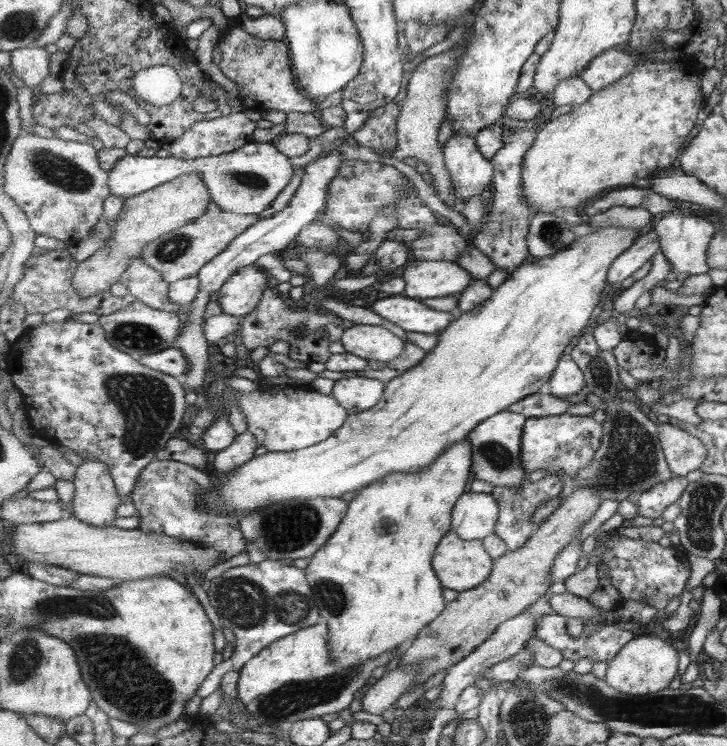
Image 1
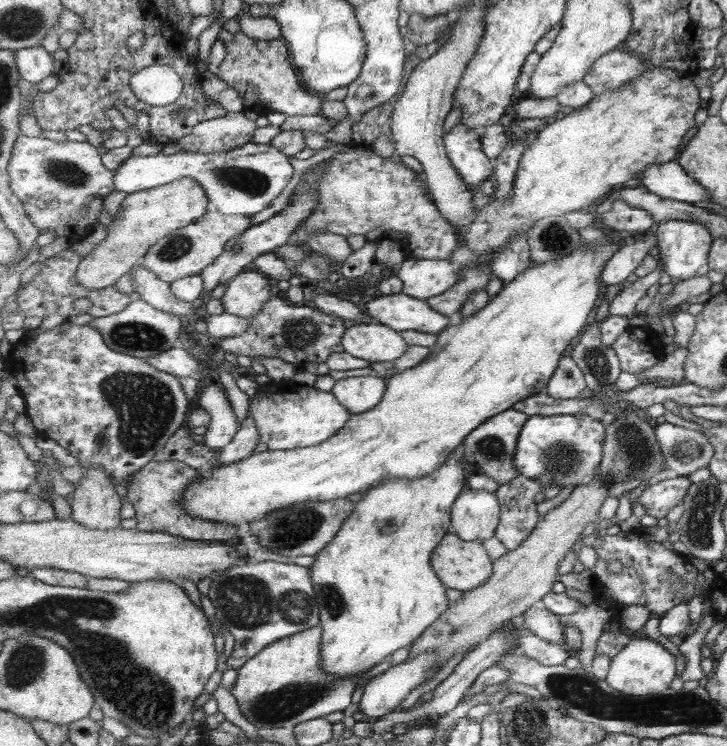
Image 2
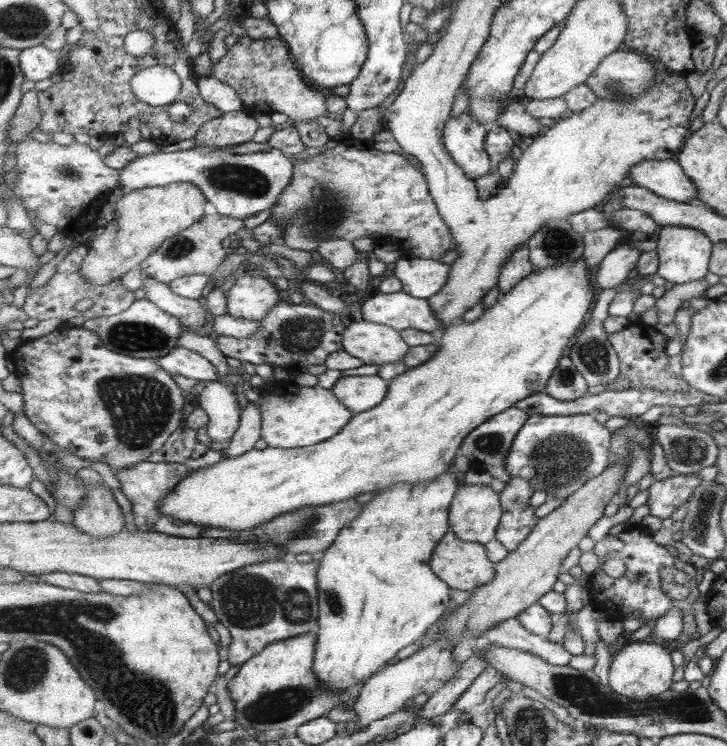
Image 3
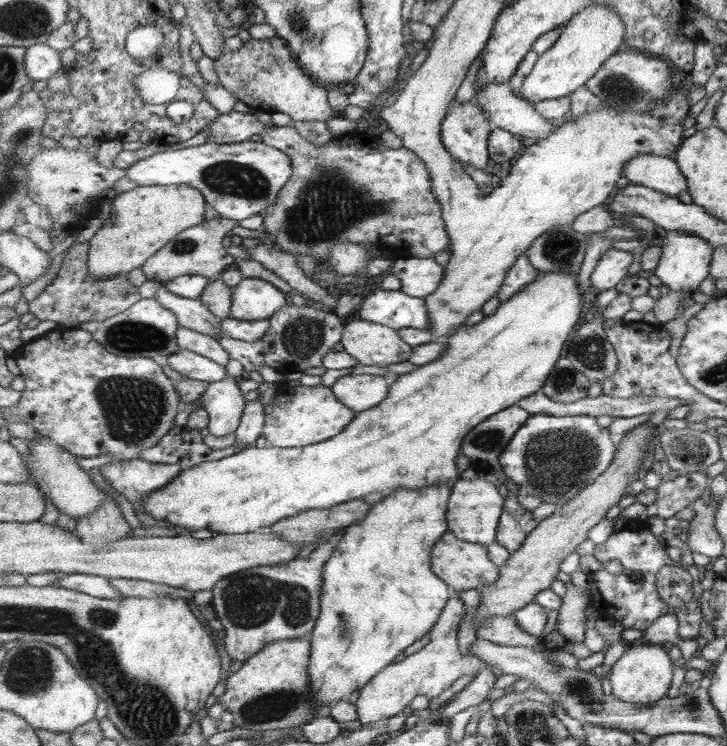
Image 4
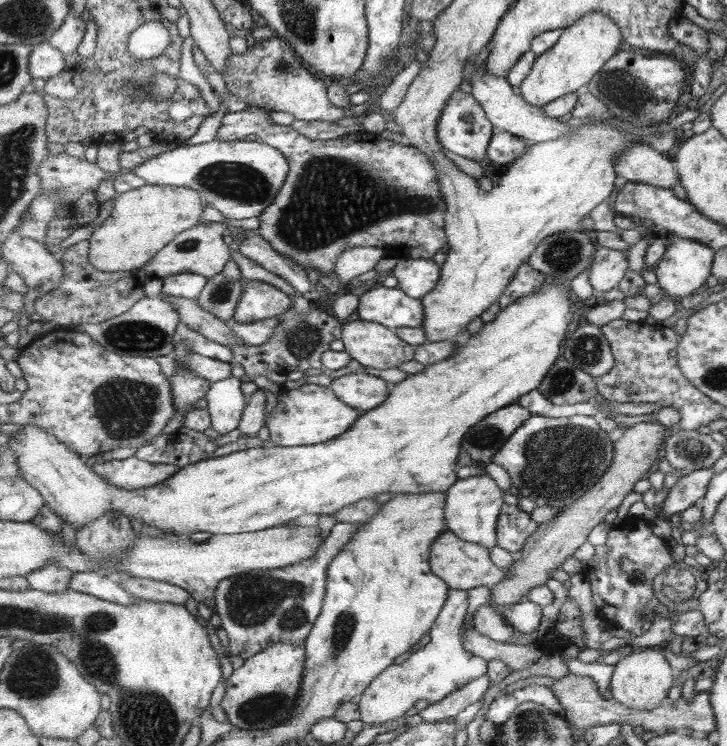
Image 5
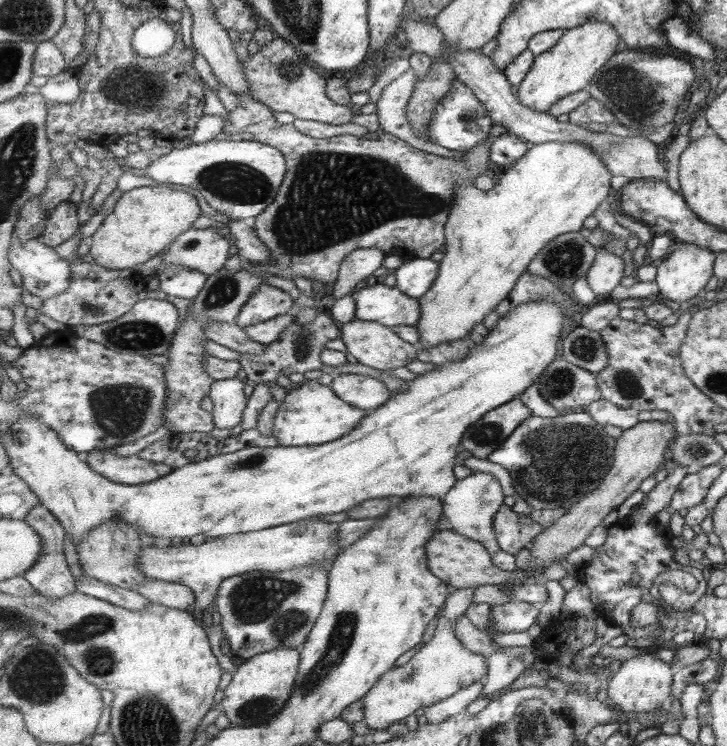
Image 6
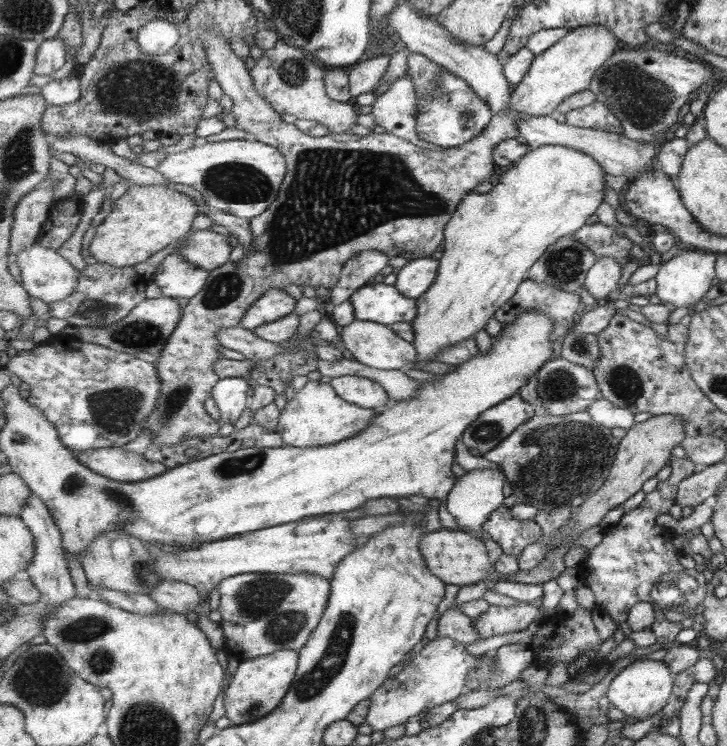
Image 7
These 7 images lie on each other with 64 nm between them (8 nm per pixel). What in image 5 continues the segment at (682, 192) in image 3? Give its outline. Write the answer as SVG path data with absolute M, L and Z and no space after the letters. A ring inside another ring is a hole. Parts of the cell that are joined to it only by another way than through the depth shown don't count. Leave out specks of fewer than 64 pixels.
M633 142L633 146L615 160L615 170L627 181L653 184L667 190L681 183L673 157L664 156L647 142Z

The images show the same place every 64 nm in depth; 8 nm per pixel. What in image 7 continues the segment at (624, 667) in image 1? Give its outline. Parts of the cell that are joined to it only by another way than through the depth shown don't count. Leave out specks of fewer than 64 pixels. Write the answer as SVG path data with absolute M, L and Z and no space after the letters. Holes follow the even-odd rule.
M636 658L614 677L606 696L629 721L645 720L667 706L673 694L673 680L675 680L673 671L665 664L665 661Z

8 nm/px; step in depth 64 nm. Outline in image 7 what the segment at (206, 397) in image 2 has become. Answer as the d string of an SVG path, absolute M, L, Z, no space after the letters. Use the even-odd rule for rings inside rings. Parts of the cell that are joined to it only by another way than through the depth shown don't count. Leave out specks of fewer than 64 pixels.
M223 378L215 385L212 398L219 409L222 423L235 424L243 412L250 406L249 388L253 388L254 383L245 378Z

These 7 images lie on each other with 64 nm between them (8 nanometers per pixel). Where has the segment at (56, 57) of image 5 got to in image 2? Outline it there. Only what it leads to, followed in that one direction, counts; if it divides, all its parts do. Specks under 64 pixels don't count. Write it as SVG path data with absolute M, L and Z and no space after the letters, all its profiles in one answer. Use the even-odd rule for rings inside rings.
M43 46L15 51L19 75L24 86L33 87L47 76L55 76L55 60Z

